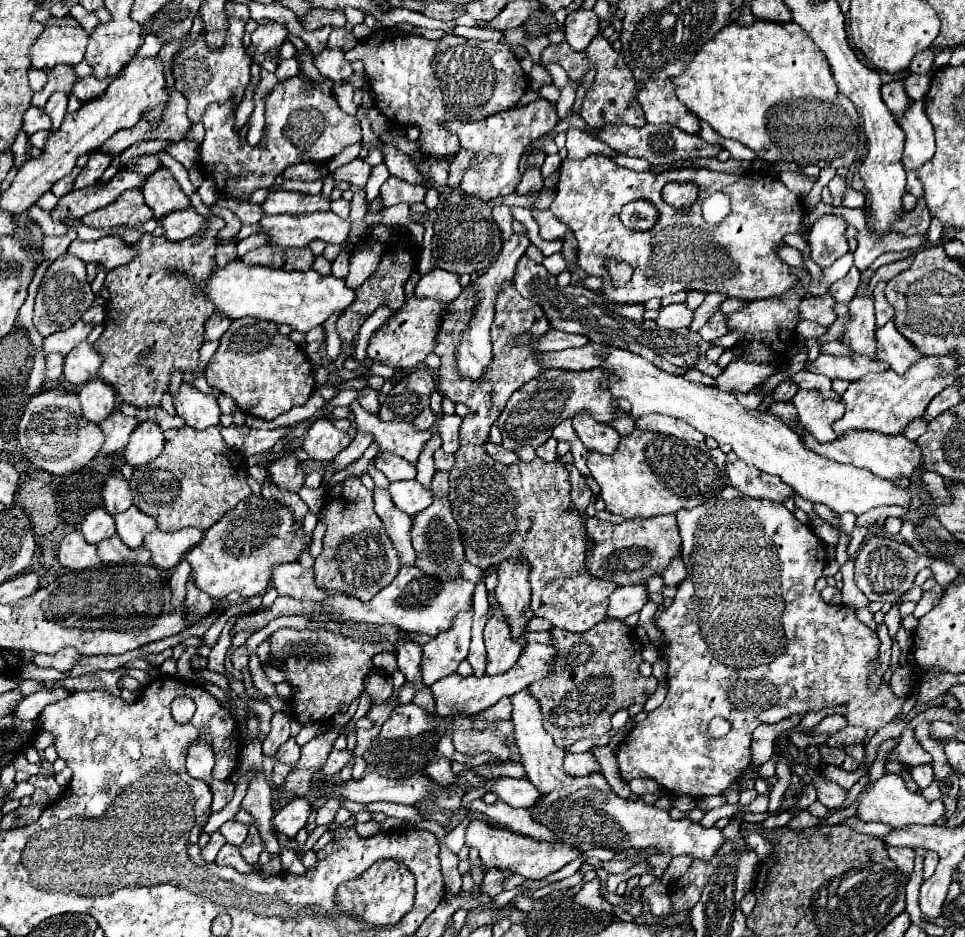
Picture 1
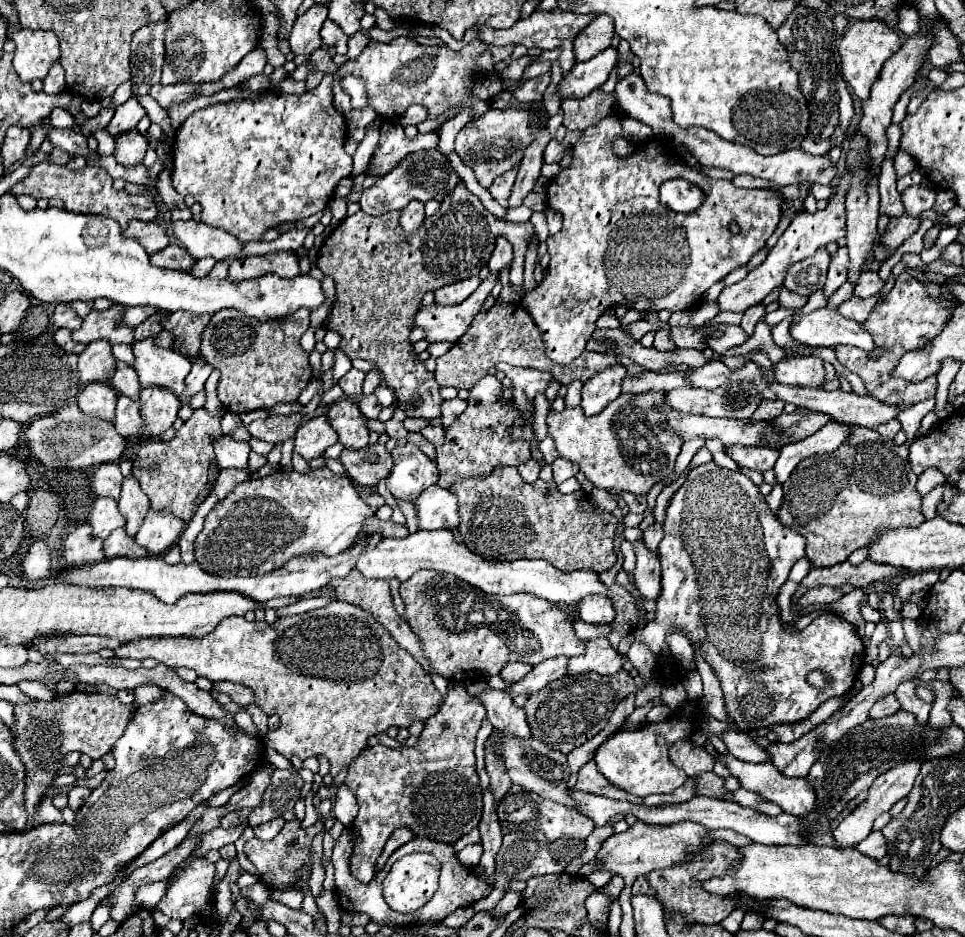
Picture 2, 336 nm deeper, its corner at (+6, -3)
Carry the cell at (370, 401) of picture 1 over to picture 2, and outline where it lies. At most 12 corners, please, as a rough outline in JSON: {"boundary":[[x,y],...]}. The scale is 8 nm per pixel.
{"boundary":[[351,368],[337,384],[345,396],[361,396],[365,374]]}

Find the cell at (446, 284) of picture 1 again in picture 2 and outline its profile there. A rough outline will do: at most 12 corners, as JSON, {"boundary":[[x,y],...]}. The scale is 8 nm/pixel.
{"boundary":[[479,276],[435,290],[437,304],[461,304],[481,284]]}

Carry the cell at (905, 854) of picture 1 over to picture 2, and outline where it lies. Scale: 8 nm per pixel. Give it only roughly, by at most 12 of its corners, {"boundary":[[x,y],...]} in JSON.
{"boundary":[[871,832],[857,850],[873,860],[887,852],[881,832]]}

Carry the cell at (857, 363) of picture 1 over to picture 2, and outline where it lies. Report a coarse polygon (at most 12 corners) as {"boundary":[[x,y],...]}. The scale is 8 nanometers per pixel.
{"boundary":[[759,321],[753,335],[724,356],[746,355],[753,350],[767,354],[775,364],[785,358],[771,328]]}

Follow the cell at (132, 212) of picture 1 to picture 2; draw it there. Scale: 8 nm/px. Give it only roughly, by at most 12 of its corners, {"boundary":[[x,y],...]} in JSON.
{"boundary":[[43,162],[9,192],[61,198],[67,210],[157,218],[153,196],[115,190],[101,168]]}

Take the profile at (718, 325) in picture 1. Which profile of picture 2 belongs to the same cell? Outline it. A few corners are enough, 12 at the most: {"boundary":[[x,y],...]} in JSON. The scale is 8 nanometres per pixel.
{"boundary":[[671,328],[677,348],[705,348],[707,328]]}

